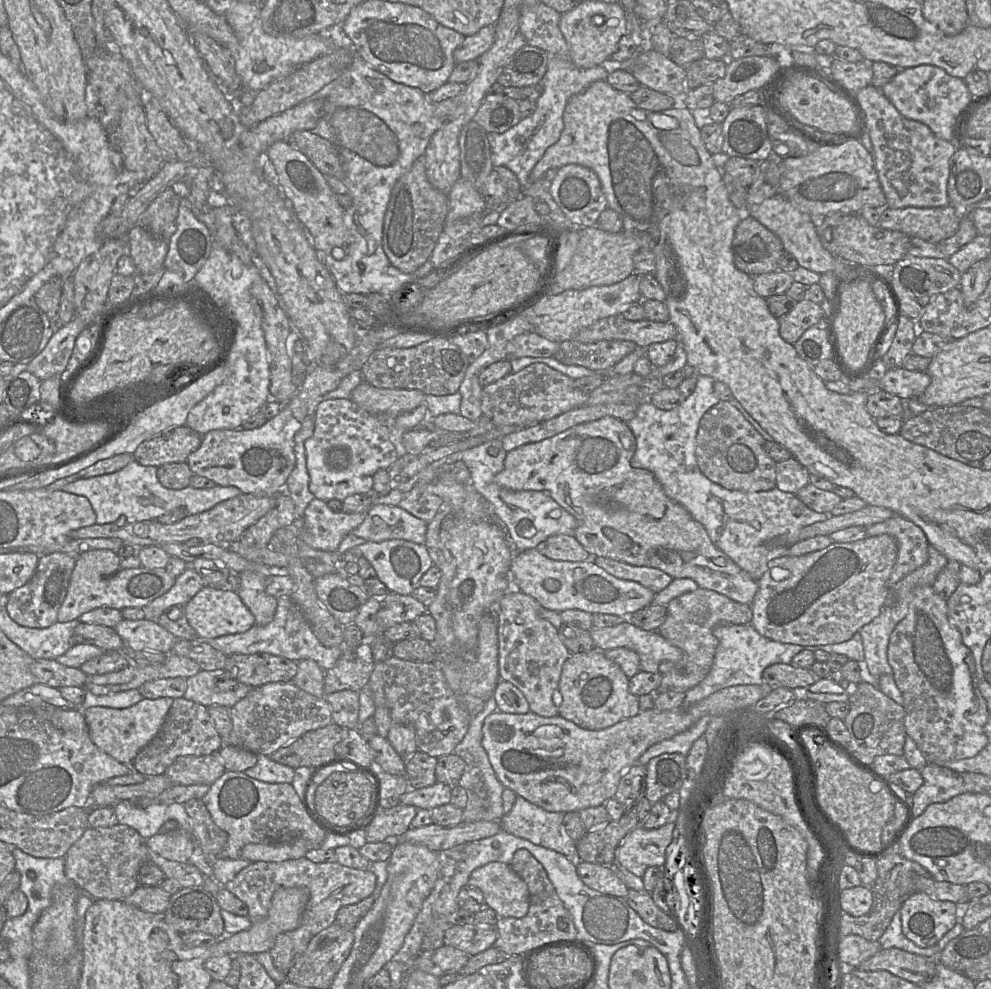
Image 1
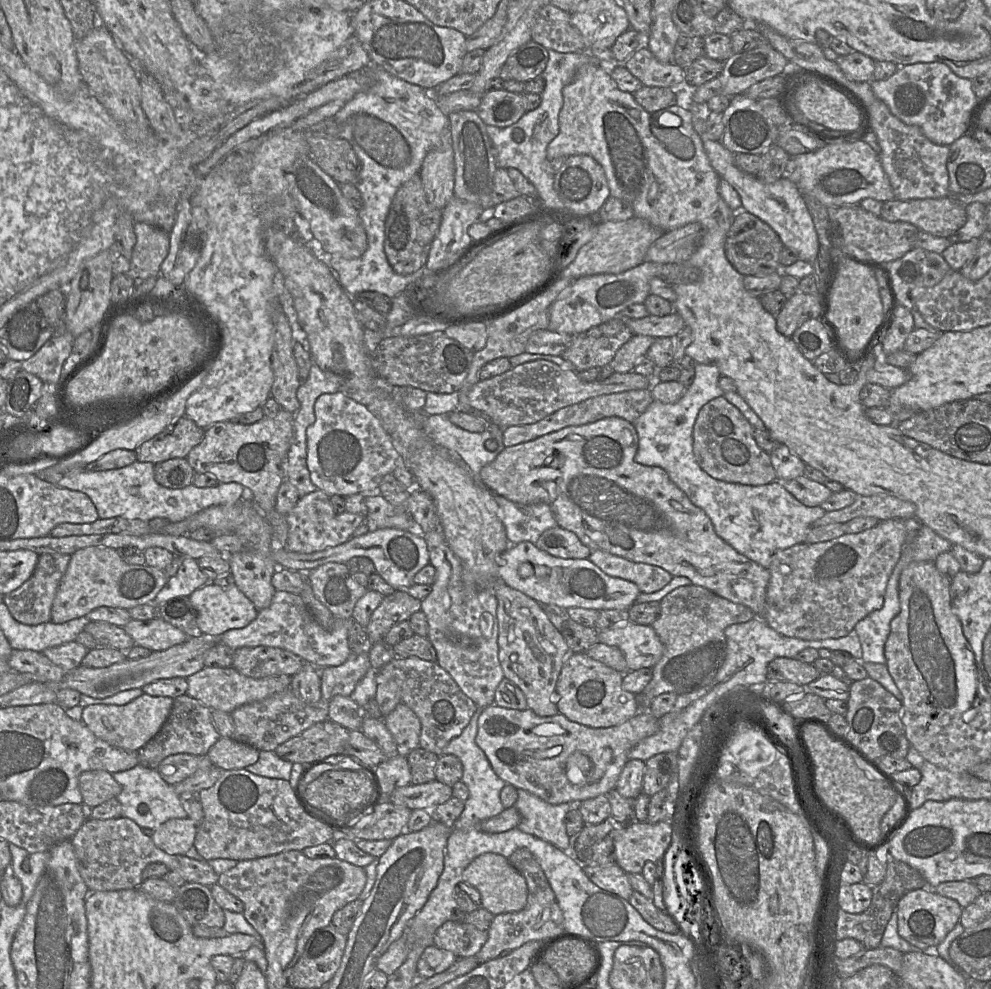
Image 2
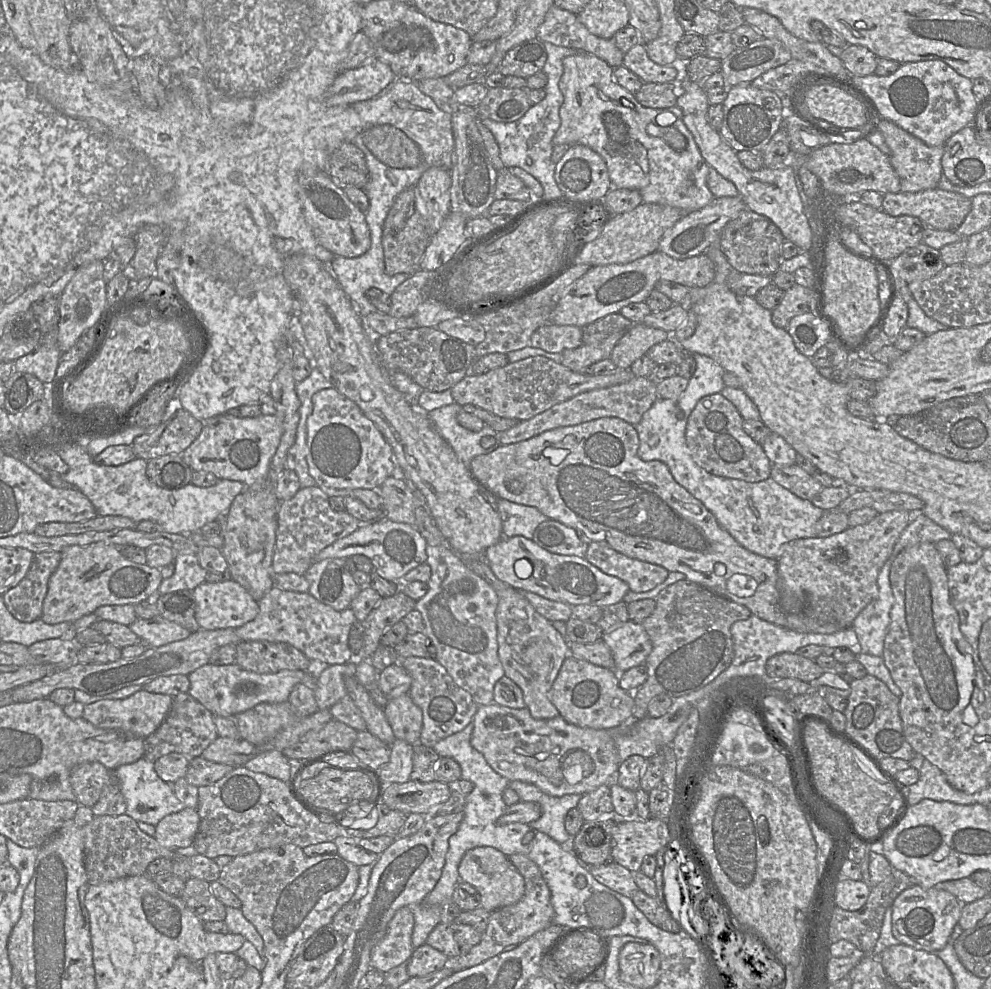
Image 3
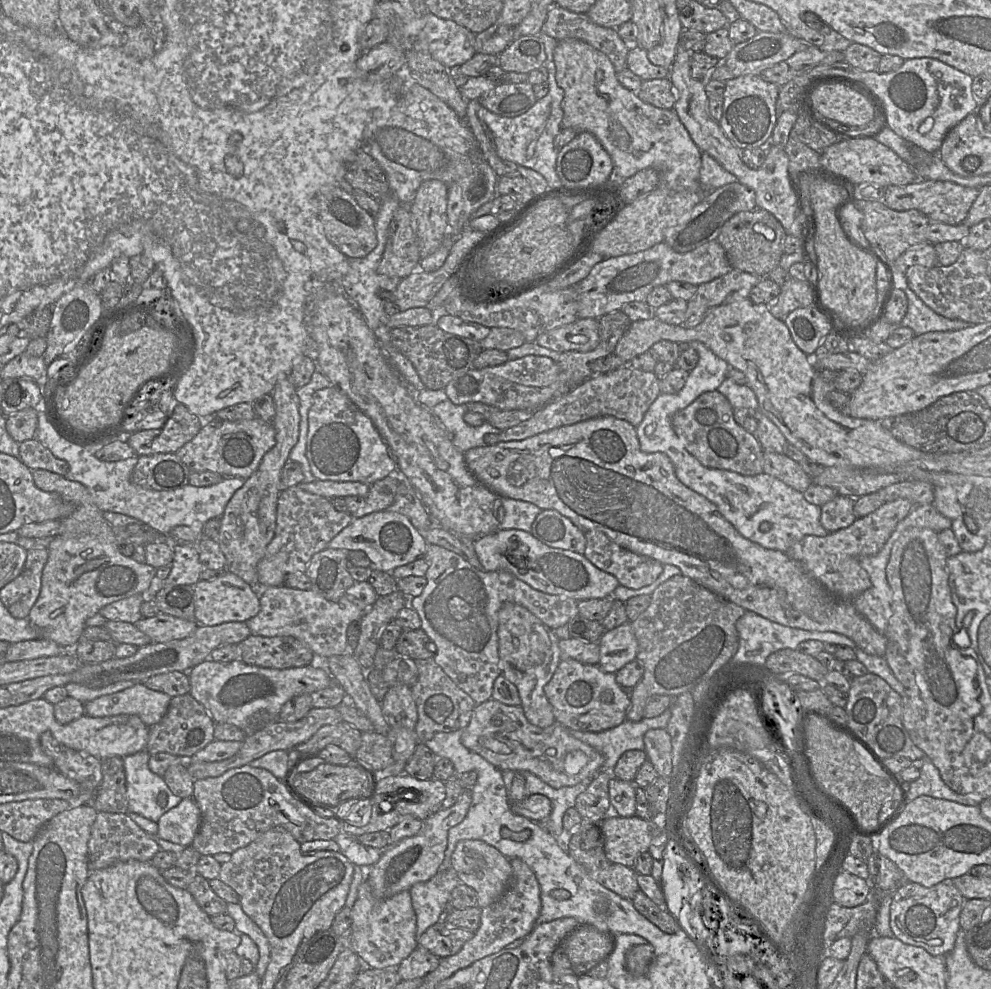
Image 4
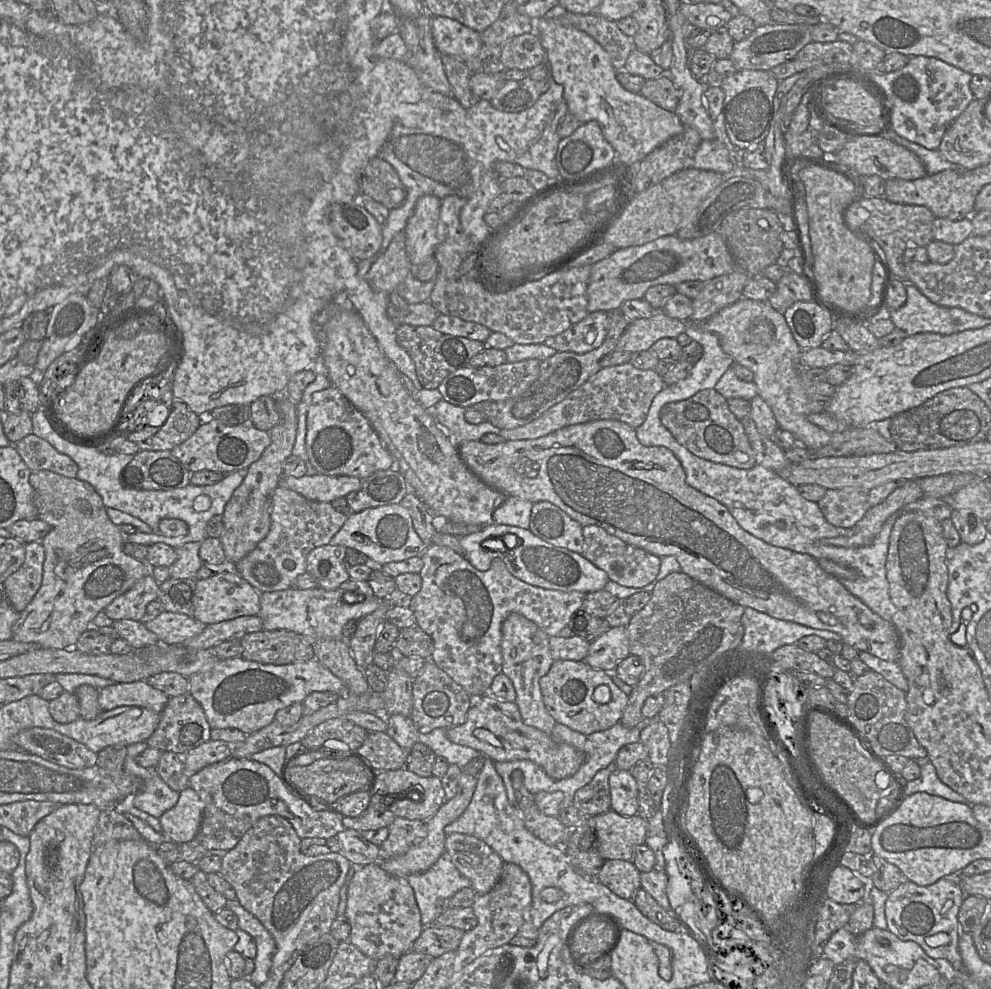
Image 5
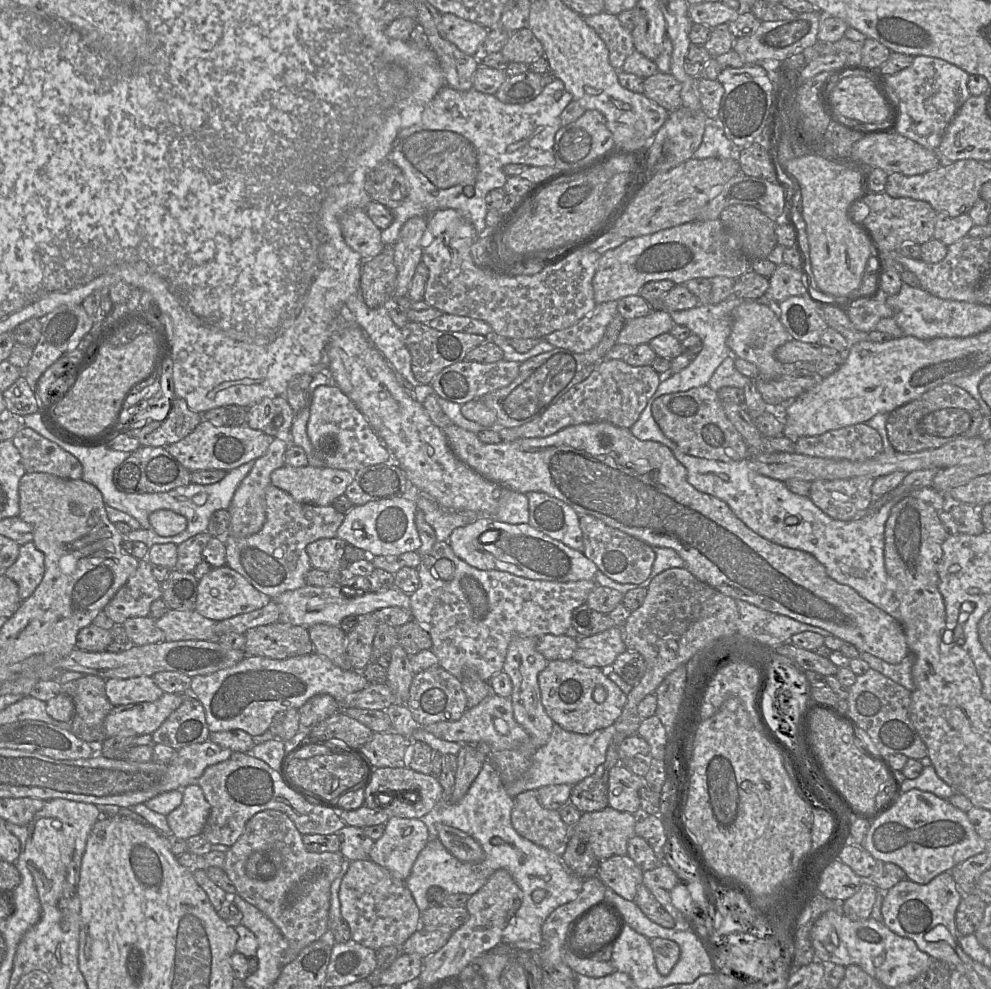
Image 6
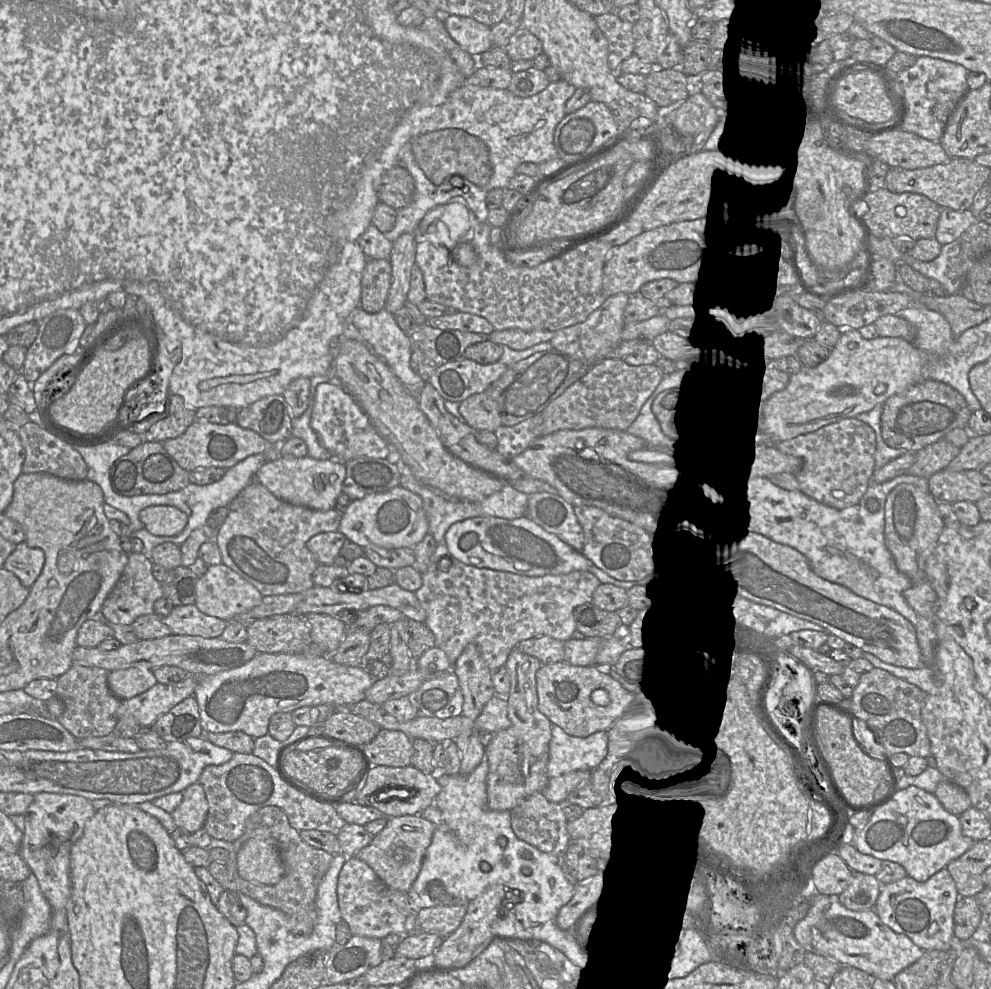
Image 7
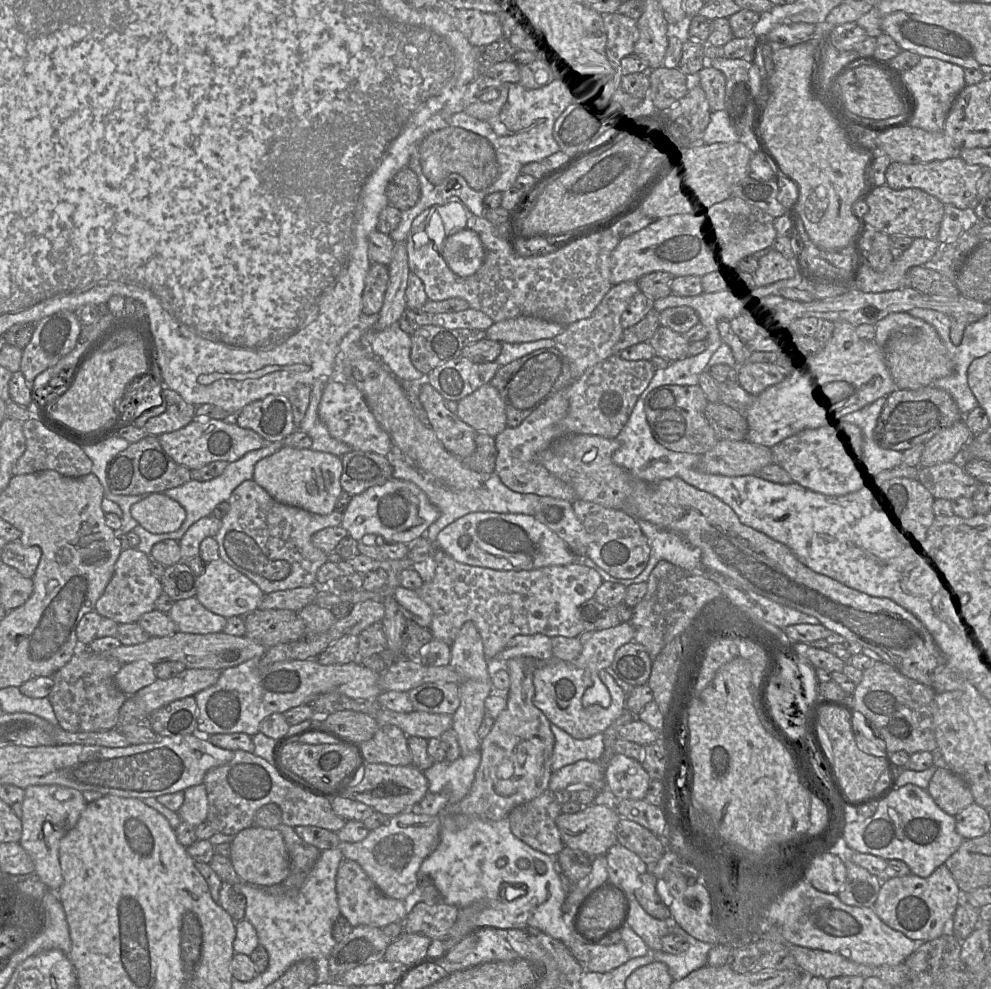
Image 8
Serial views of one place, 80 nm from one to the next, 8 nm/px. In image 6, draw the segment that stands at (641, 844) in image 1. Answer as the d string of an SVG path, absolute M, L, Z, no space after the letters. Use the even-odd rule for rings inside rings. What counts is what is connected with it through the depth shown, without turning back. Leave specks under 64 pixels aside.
M608 806L600 811L582 813L573 828L587 833L593 853L602 861L615 855L627 855L628 841L636 835L635 824L635 815L629 812L620 812Z

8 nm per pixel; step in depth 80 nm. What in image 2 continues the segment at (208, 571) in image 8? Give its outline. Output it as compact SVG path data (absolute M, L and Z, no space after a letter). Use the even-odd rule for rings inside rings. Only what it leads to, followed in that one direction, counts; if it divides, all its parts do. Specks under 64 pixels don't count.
M208 582L189 596L196 616L196 624L203 635L220 637L231 629L240 629L250 624L257 616L254 604L233 584L222 588Z

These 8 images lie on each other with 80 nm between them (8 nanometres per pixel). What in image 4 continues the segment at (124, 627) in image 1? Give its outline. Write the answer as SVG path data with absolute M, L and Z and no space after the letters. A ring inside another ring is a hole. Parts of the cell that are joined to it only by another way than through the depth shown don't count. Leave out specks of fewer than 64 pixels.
M158 613L151 618L141 618L135 627L146 634L151 643L165 643L182 640L195 632L196 621L188 621L168 614Z

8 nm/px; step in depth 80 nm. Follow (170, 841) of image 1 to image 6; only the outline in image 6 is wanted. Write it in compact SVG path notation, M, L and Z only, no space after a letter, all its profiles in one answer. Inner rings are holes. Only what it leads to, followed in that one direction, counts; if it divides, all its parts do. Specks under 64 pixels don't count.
M198 784L182 789L181 804L167 816L167 823L173 835L183 840L202 833L210 813L210 805Z

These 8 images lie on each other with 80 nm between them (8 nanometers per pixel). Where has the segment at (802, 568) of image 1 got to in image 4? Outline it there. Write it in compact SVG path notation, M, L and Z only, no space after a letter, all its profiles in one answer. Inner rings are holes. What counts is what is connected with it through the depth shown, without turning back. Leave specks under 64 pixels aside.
M905 498L883 503L872 513L857 518L852 525L826 536L805 536L787 553L793 560L818 580L837 599L853 602L854 599L871 586L868 572L861 566L863 557L876 555L885 545L900 521L910 513L914 504Z

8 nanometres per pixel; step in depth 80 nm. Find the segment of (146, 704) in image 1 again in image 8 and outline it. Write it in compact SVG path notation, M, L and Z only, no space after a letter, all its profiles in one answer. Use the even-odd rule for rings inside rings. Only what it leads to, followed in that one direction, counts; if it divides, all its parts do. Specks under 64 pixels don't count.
M145 660L123 664L115 676L115 685L126 696L133 696L157 679L155 666Z

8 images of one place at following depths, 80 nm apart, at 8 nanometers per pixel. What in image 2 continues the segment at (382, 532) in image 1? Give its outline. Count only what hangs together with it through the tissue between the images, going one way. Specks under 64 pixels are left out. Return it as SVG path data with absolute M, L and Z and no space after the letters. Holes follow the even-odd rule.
M378 492L368 494L365 503L367 506L365 523L369 531L397 528L422 535L420 526L404 508L394 507Z

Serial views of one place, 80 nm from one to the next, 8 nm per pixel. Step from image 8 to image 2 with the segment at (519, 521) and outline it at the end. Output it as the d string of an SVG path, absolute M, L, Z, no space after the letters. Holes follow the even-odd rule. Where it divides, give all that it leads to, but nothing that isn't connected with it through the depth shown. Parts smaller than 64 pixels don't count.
M524 541L510 547L498 559L498 577L541 605L556 605L568 609L579 607L594 610L629 609L641 593L638 586L604 573L589 559L563 559L552 556Z

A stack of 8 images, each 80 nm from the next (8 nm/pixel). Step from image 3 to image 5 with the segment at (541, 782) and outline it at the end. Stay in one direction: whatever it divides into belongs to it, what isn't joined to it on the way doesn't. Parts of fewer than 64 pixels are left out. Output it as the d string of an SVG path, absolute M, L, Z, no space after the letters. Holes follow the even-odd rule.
M490 693L476 699L467 713L466 721L448 729L446 733L451 742L475 749L494 762L530 760L555 780L573 776L585 761L585 754L581 750L556 742L551 734L526 725L515 702L502 701Z

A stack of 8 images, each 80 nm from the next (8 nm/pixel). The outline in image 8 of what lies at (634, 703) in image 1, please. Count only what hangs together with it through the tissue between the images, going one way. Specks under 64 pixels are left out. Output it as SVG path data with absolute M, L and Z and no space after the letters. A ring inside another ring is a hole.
M552 660L546 665L537 667L533 673L533 685L535 689L533 704L552 724L575 739L587 739L595 734L603 733L626 711L626 694L605 669L591 672L562 660ZM596 677L607 687L610 704L607 707L596 704L584 707L582 697L585 690L594 684Z

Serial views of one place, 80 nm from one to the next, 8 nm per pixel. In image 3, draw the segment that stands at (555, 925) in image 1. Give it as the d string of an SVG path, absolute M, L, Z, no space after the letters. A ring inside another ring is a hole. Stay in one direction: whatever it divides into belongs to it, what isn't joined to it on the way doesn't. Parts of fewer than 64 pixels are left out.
M513 854L509 856L509 859L524 878L524 896L515 904L491 912L487 927L482 933L481 941L466 954L448 958L444 968L450 969L452 972L458 972L476 966L500 954L508 945L519 945L536 932L553 924L555 912L551 904L551 893L539 867L523 854Z

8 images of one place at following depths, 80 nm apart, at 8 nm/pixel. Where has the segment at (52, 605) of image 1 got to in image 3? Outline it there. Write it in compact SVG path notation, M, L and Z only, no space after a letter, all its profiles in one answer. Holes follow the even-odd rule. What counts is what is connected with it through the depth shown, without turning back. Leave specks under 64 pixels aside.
M61 552L34 553L26 576L2 595L7 609L16 619L32 622L41 618L48 582L60 561Z

